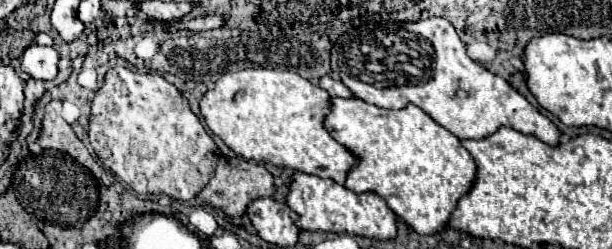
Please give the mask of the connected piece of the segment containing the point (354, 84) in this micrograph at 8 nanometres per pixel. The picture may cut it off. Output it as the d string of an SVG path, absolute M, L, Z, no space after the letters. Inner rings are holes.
M443 17L351 29L335 43L331 69L357 99L385 109L403 109L413 103L459 139L483 139L499 127L511 127L519 133L535 135L551 147L557 147L561 141L557 125L541 115L505 79L493 75L465 53L465 45L453 25ZM457 89L465 89L469 97L457 97Z

